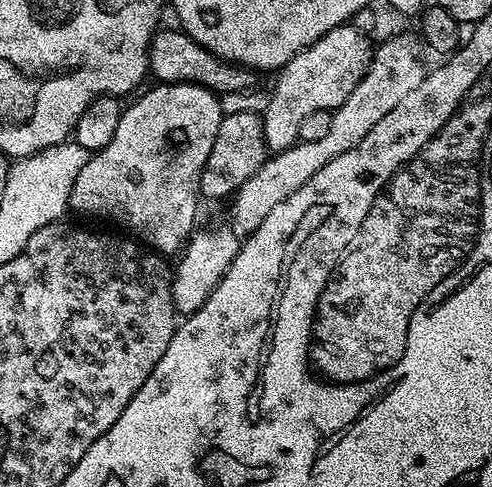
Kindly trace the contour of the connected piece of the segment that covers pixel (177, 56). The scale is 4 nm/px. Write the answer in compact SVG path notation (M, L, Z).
M159 28L154 38L150 41L149 72L153 76L155 73L159 82L192 81L196 85L203 85L206 89L213 89L219 95L228 92L244 92L255 88L255 70L248 69L244 65L235 65L225 61L225 59L218 57L212 51L200 47L200 43L193 41L187 33L182 32L181 28L173 28Z

